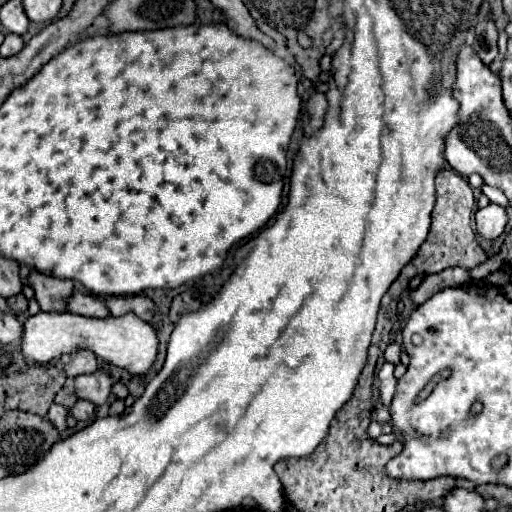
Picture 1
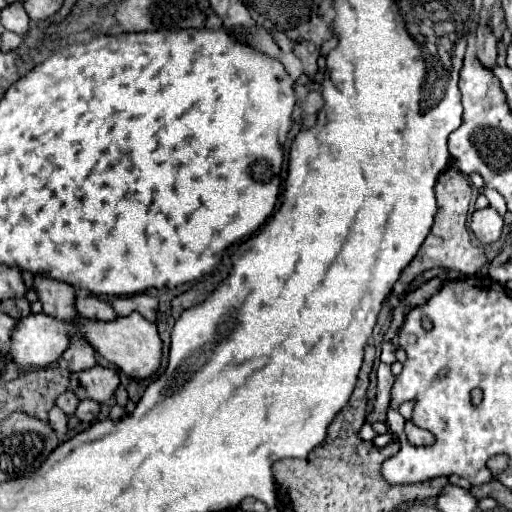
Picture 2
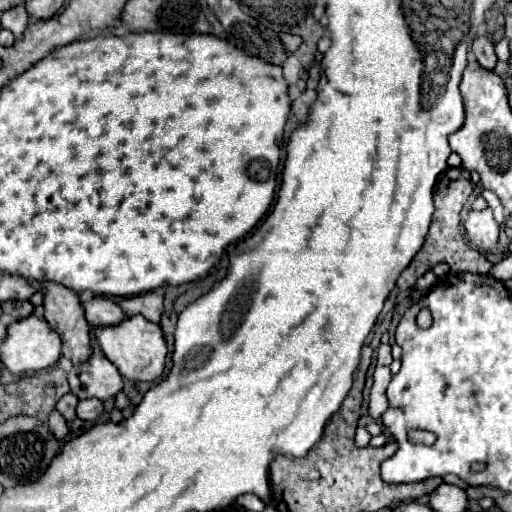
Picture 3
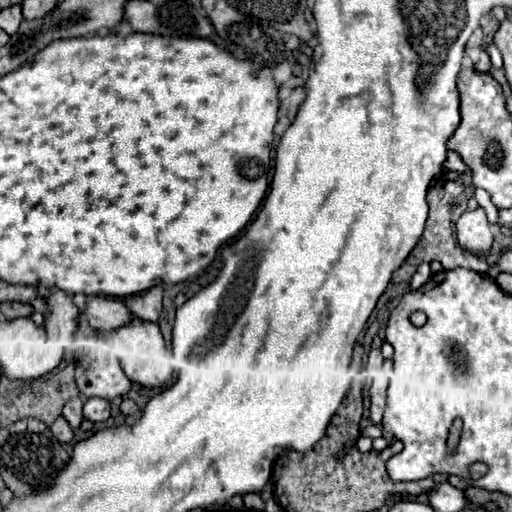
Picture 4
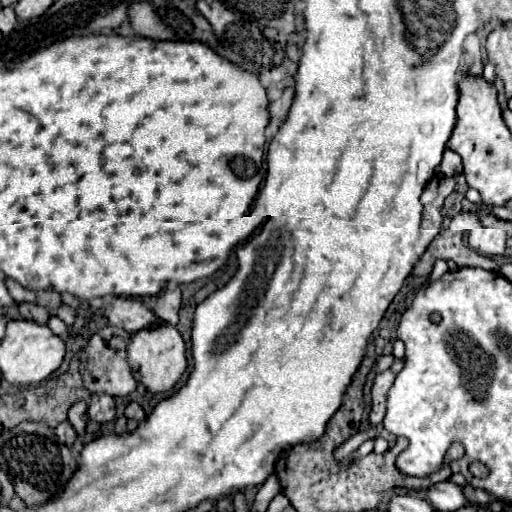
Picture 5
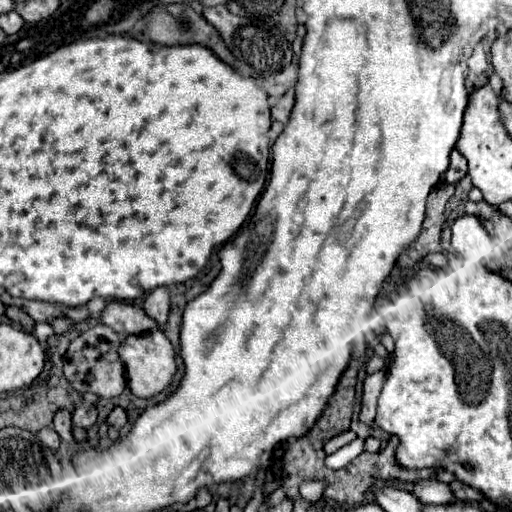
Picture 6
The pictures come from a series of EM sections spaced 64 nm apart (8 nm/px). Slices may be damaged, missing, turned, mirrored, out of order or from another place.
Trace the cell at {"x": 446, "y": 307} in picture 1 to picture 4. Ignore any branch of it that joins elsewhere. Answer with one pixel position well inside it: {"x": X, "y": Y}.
{"x": 475, "y": 362}

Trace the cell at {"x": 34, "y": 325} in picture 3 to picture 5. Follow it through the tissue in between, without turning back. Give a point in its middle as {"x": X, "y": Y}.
{"x": 30, "y": 354}

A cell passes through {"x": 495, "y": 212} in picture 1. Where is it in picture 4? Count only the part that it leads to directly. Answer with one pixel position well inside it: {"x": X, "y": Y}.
{"x": 473, "y": 232}

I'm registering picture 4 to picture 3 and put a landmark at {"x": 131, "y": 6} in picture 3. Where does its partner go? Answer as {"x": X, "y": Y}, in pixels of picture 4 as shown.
{"x": 125, "y": 6}

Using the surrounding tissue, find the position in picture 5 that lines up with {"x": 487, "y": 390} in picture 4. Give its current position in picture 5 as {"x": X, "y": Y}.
{"x": 504, "y": 388}

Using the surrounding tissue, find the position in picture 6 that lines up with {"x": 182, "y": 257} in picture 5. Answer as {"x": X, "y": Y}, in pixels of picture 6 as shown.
{"x": 166, "y": 259}

